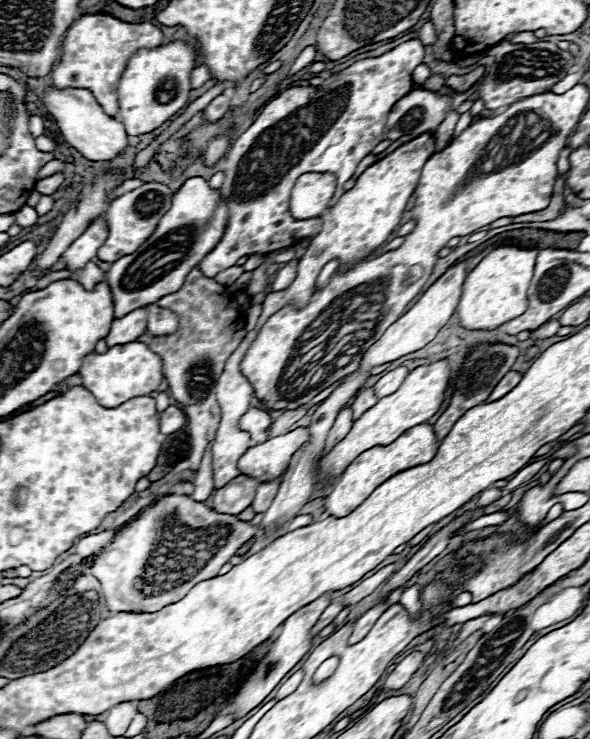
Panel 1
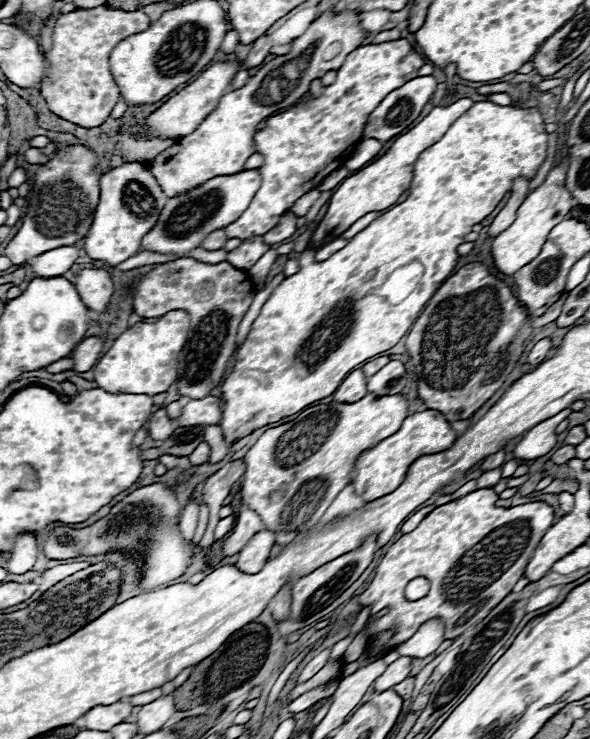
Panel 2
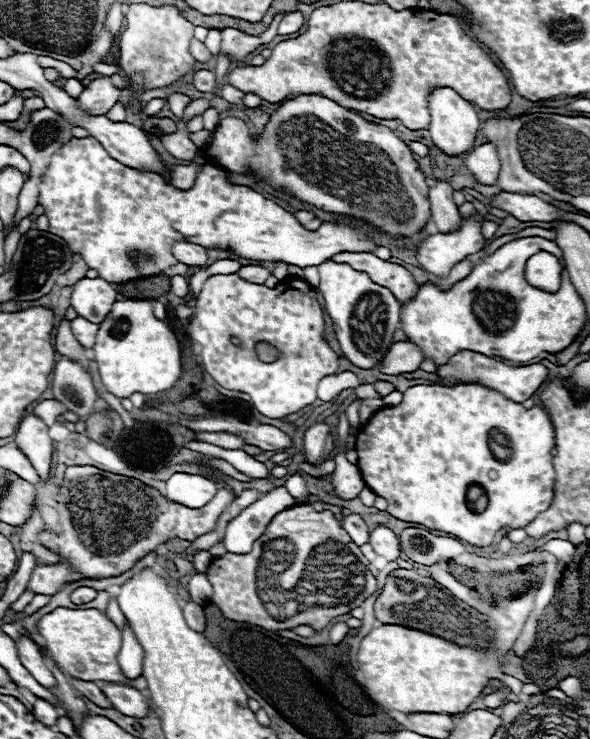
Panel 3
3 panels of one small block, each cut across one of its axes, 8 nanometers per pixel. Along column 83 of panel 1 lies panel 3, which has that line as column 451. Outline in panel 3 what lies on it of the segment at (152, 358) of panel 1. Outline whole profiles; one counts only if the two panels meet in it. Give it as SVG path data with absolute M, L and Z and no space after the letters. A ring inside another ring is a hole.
M458 352L450 364L442 366L436 370L440 378L460 378L462 382L478 382L480 386L486 386L490 390L496 390L500 394L504 394L506 398L522 404L524 400L528 400L550 376L548 368L544 368L542 364L530 364L530 366L518 366L518 368L512 368L512 366L506 366L504 362L498 362L494 358L488 358L488 356L482 356L482 354L474 354L474 352Z

